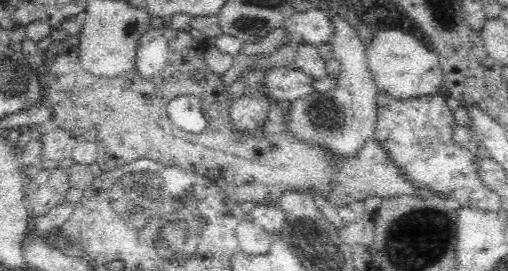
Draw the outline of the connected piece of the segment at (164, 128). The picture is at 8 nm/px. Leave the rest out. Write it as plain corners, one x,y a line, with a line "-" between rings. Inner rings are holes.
168,24
161,29
167,39
170,59
167,67
151,79
139,76
135,69
111,79
91,75
80,67
77,45
66,40
52,40
45,50
43,102
51,110
53,124
76,138
94,127
97,133
96,162
103,172
141,158
191,169
195,165
185,163
185,157
191,153
197,155
201,167
205,167
207,173
203,173
203,177
210,179
235,203
275,205
285,189
308,192
309,187
325,195
335,209
347,206
351,201
364,201
370,195
378,195
382,199
412,195
453,201
449,195
415,187
405,179
389,152
377,140
368,139
356,156
344,160
331,158
321,146
305,145
301,139
289,135
285,127
275,127
280,113
287,115
287,105
278,103
270,108
263,135
261,132
233,132
227,86
207,69
203,42
193,38
189,29
174,29
-
197,73
205,73
205,77
196,79
194,75
-
179,95
194,95
200,99
207,120
207,127
201,133
189,133
171,125
167,117
167,103

